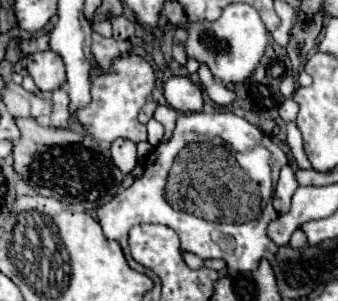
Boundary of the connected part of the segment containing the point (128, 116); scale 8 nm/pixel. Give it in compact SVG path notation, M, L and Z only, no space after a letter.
M137 54L119 56L111 62L109 70L91 76L91 104L87 104L87 108L81 108L77 112L77 120L93 138L103 142L113 142L117 138L125 138L135 144L145 142L147 130L137 120L137 114L145 106L153 88L155 88L155 72L143 56Z

